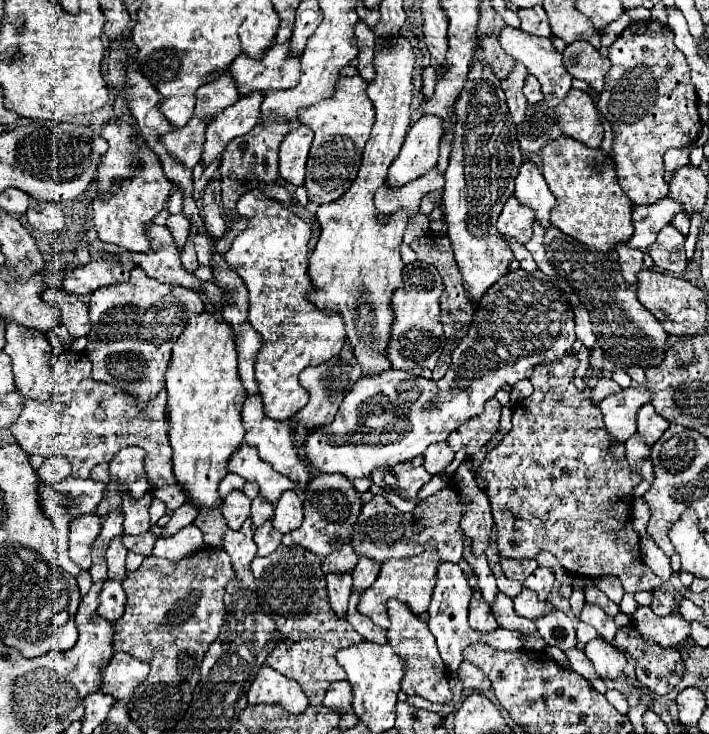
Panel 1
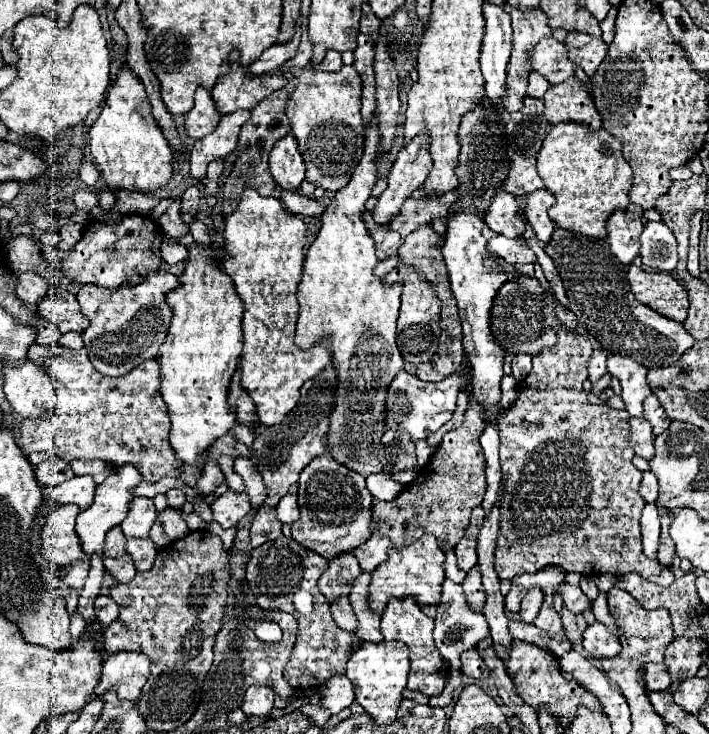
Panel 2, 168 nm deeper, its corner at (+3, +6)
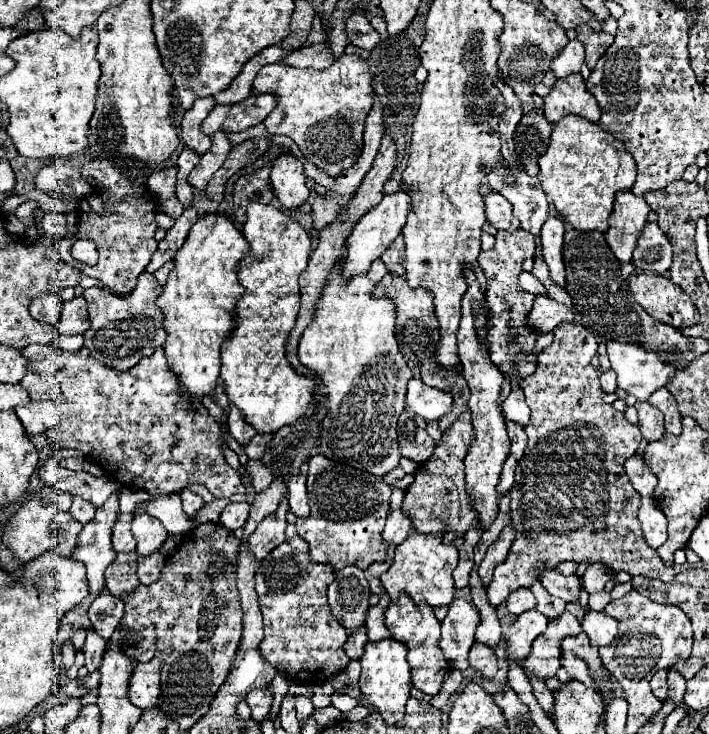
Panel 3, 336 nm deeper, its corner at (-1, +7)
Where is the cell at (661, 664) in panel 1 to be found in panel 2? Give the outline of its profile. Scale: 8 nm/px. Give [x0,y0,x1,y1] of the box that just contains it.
[644,664,672,692]

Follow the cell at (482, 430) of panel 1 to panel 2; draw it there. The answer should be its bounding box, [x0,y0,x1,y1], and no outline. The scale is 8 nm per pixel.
[372,402,486,552]

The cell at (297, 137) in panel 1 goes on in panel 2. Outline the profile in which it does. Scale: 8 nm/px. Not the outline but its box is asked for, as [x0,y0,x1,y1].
[270,134,304,190]

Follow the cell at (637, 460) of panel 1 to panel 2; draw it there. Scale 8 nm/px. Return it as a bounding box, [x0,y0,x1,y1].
[630,418,654,460]

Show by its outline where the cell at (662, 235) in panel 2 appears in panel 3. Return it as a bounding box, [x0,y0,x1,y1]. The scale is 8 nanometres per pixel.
[634,223,672,273]

